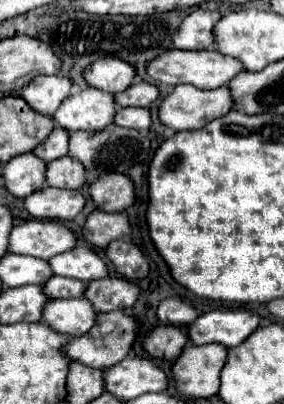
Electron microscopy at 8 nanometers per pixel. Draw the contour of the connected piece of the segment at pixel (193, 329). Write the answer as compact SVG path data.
M211 310L187 326L191 344L217 342L225 348L241 344L259 326L259 316L245 310Z

